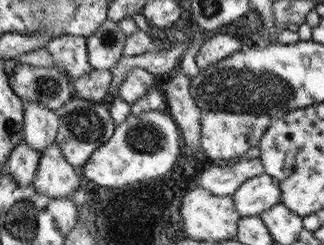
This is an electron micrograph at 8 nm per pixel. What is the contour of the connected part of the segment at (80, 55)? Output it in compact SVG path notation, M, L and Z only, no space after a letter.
M56 35L46 42L45 48L53 58L54 66L73 80L91 70L84 37Z

